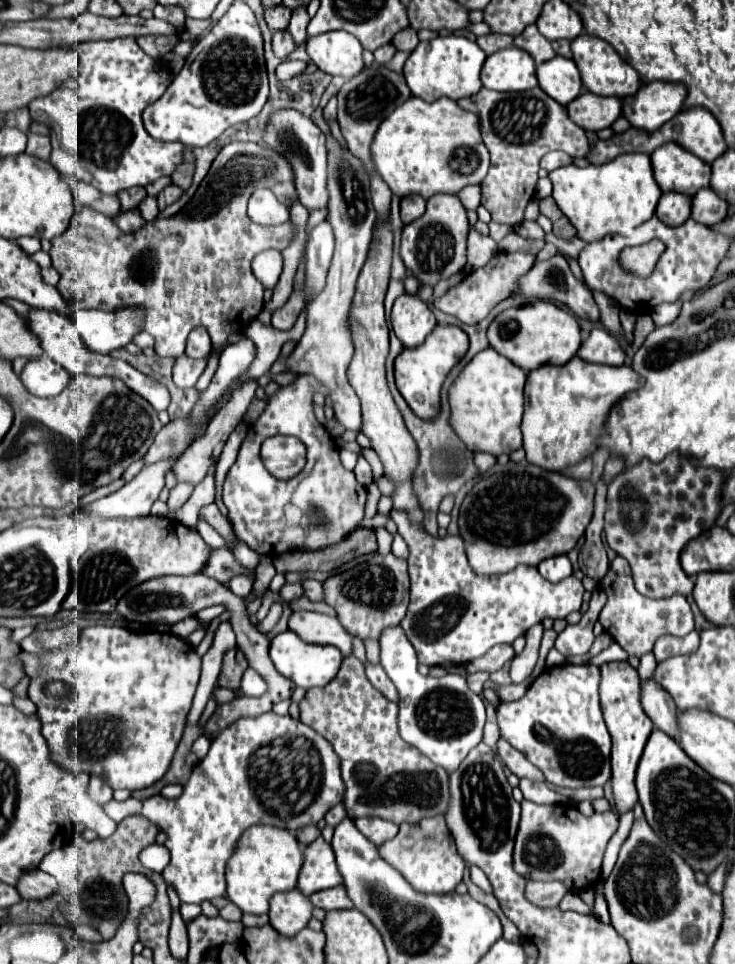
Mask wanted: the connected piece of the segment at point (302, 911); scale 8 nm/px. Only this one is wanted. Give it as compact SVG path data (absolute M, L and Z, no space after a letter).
M298 889L276 893L270 901L268 911L270 925L284 937L294 937L294 933L300 933L300 929L308 927L308 921L312 919L312 909L314 905L310 903L310 899Z

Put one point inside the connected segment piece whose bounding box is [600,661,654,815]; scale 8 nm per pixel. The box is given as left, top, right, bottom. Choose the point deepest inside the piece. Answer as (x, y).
(629, 727)

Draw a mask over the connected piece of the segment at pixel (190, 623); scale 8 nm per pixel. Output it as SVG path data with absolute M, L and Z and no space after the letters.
M186 617L184 621L178 621L176 625L172 625L172 633L194 633L200 627L200 621L196 617Z

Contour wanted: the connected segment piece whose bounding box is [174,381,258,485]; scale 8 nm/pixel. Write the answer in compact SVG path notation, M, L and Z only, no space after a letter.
M250 381L250 383L244 383L240 389L236 389L236 391L232 393L232 399L230 399L230 401L214 415L214 419L208 423L206 433L204 433L198 441L194 441L194 443L180 455L180 459L174 463L174 477L176 477L176 481L188 481L190 485L198 485L198 483L204 479L208 467L210 467L210 465L214 463L214 459L222 453L222 447L224 447L228 435L230 435L230 433L236 429L236 425L242 421L242 417L244 417L248 405L250 405L250 401L252 401L252 397L254 397L256 387L258 387L258 385L256 385L254 381Z

